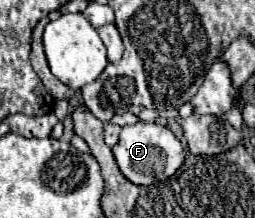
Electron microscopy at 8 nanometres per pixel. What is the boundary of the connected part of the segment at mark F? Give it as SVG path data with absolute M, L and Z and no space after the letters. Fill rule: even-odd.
M138 122L134 126L124 126L122 132L120 132L120 140L112 148L112 152L114 152L114 158L116 158L122 174L130 182L140 184L140 186L150 186L150 184L156 184L156 182L164 182L184 162L182 142L166 126L150 124L150 122Z

